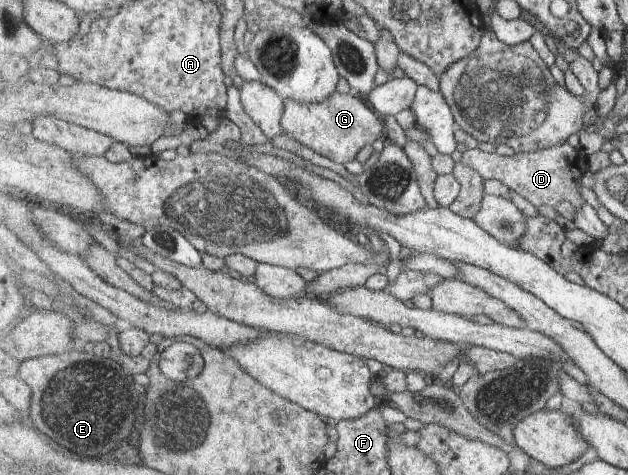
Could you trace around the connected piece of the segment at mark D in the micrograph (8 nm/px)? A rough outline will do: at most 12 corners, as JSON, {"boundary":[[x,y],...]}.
{"boundary":[[567,143],[463,160],[535,208],[578,209],[585,158]]}

